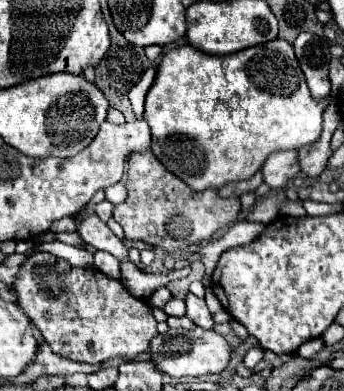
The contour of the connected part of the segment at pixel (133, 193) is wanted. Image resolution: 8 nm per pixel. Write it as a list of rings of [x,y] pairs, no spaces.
[[[150,150],[130,154],[126,190],[128,198],[114,206],[114,220],[124,228],[128,240],[142,240],[166,252],[210,240],[218,230],[232,224],[240,212],[236,196],[222,198],[216,188],[206,188],[204,192],[192,190],[170,174]]]

